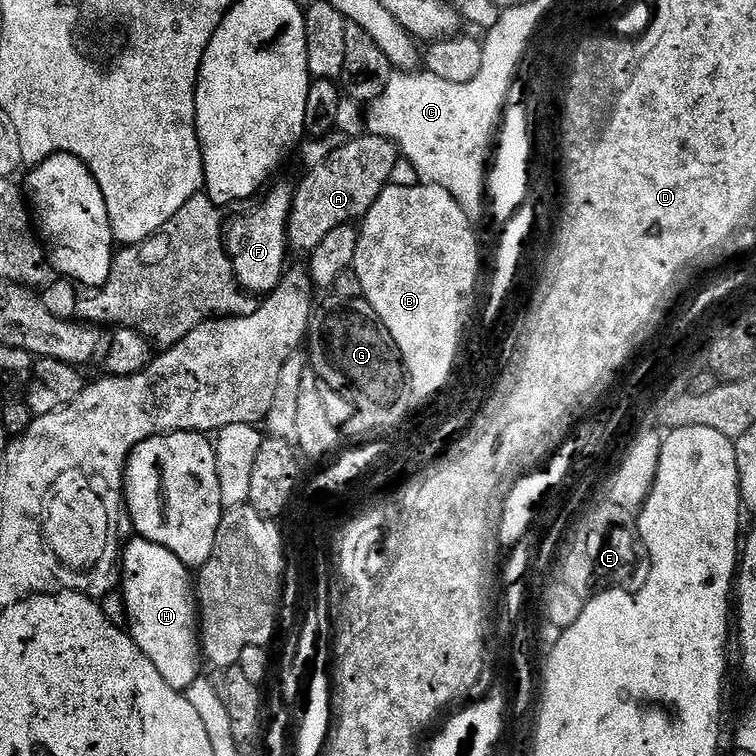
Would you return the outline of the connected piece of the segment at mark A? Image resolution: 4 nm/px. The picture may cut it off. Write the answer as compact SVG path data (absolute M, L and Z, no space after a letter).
M365 134L343 142L345 144L341 148L334 149L321 164L309 170L300 185L295 185L288 222L288 246L293 253L311 254L318 242L330 234L330 230L363 221L370 206L374 206L382 190L389 187L393 179L391 176L396 172L398 149L392 140L385 136Z

